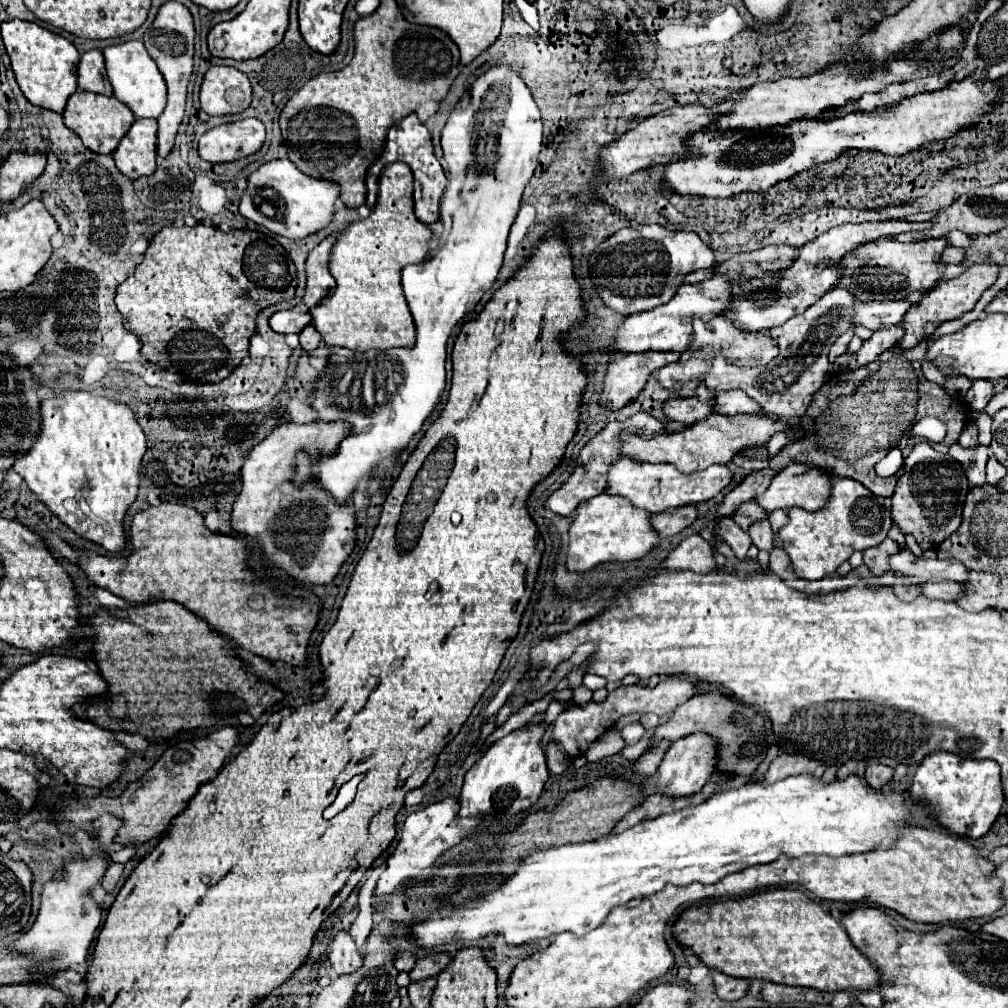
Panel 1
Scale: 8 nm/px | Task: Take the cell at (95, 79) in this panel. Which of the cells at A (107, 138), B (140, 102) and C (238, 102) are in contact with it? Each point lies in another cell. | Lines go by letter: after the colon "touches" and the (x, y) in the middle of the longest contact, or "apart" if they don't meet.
A: touches (94, 92)
B: touches (105, 73)
C: apart

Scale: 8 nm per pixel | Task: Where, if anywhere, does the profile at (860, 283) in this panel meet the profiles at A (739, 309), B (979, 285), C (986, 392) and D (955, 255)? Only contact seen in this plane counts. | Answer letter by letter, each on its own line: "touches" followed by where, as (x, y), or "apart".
A: touches (853, 249)
B: touches (933, 287)
C: apart
D: touches (941, 255)

